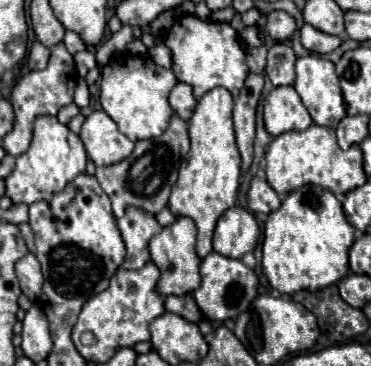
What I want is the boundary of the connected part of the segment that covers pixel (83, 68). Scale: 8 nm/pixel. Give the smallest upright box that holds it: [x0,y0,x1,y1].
[74,48,96,76]

